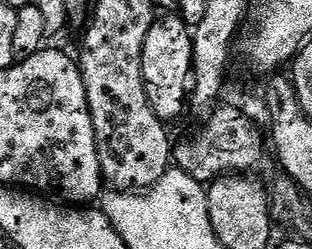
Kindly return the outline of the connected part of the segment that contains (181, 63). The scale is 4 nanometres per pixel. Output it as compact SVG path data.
M159 16L149 28L149 36L145 36L145 48L141 52L141 76L145 84L145 96L149 96L149 104L155 115L165 124L172 124L182 116L183 110L189 106L189 83L193 78L193 30L179 16Z

